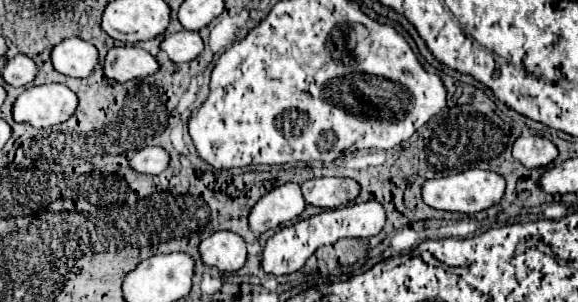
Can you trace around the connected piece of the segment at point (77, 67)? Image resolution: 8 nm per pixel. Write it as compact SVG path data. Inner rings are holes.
M73 37L53 47L51 61L59 73L83 79L83 77L89 77L95 65L99 63L99 51L95 45L79 37Z

